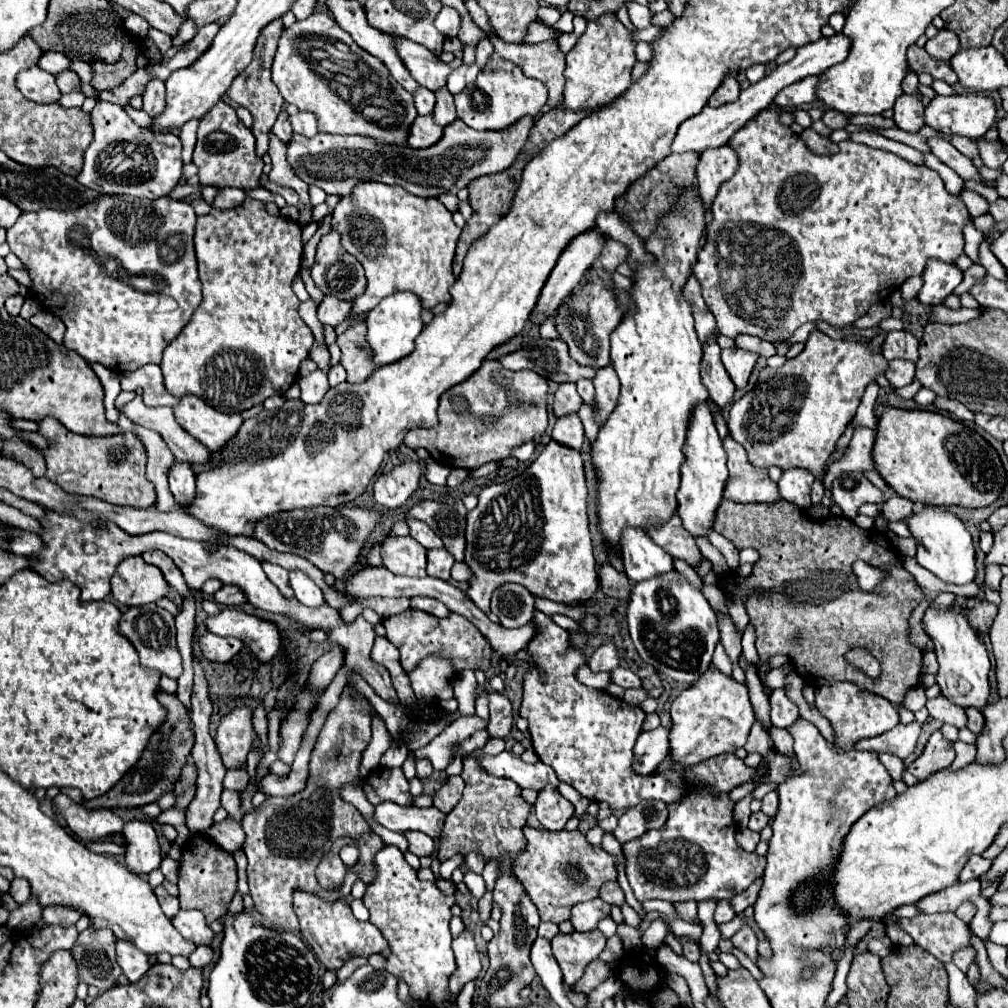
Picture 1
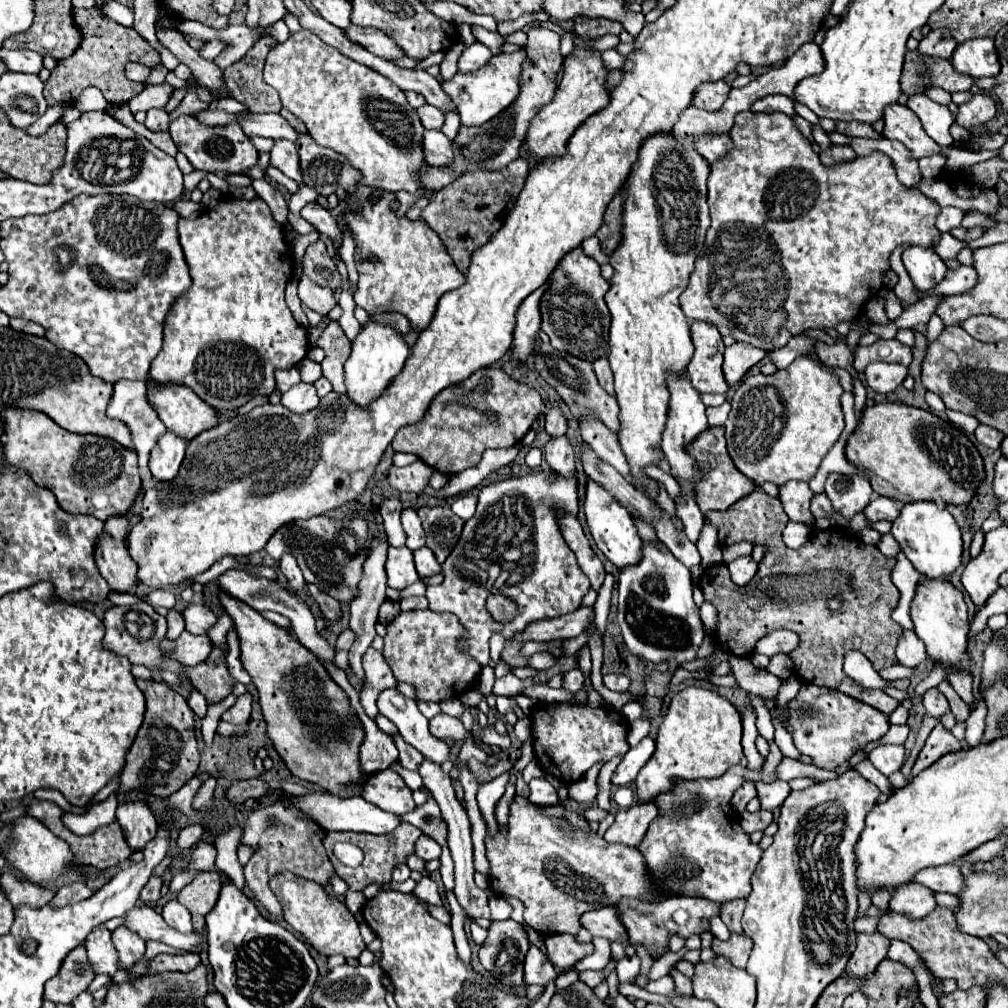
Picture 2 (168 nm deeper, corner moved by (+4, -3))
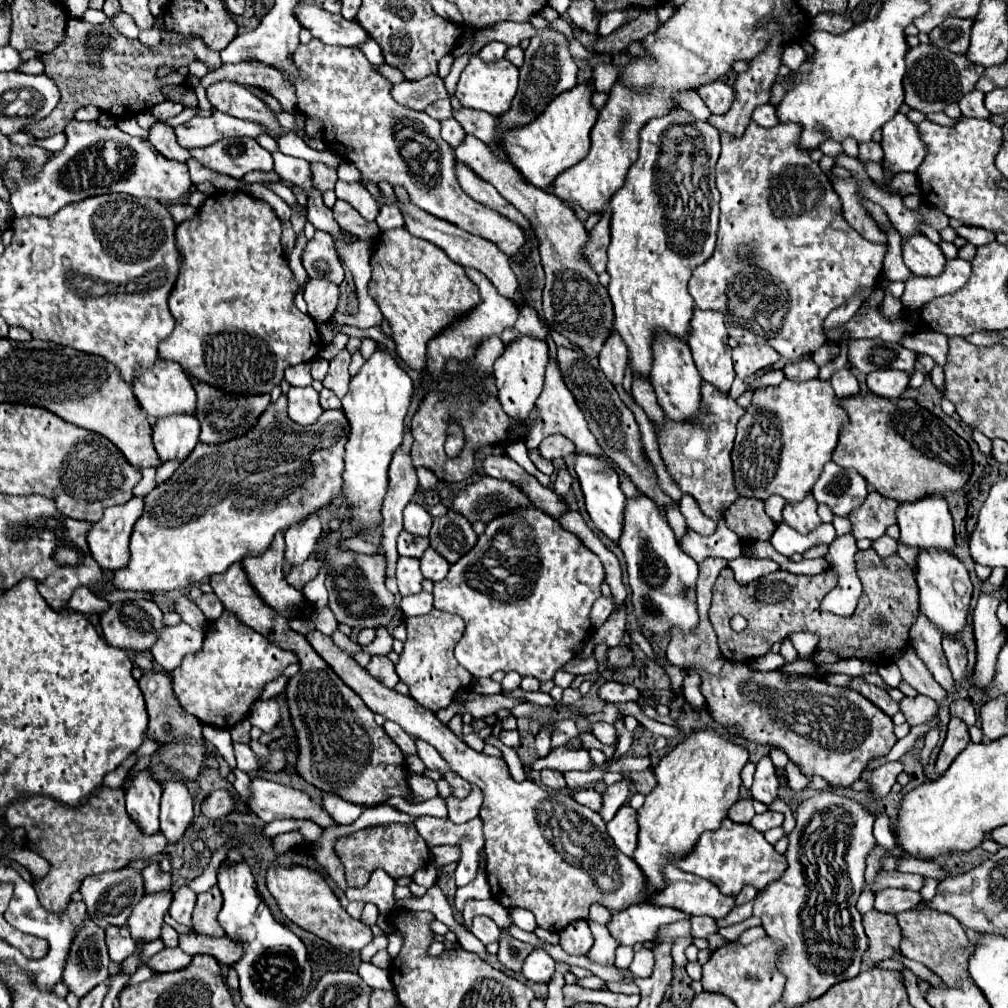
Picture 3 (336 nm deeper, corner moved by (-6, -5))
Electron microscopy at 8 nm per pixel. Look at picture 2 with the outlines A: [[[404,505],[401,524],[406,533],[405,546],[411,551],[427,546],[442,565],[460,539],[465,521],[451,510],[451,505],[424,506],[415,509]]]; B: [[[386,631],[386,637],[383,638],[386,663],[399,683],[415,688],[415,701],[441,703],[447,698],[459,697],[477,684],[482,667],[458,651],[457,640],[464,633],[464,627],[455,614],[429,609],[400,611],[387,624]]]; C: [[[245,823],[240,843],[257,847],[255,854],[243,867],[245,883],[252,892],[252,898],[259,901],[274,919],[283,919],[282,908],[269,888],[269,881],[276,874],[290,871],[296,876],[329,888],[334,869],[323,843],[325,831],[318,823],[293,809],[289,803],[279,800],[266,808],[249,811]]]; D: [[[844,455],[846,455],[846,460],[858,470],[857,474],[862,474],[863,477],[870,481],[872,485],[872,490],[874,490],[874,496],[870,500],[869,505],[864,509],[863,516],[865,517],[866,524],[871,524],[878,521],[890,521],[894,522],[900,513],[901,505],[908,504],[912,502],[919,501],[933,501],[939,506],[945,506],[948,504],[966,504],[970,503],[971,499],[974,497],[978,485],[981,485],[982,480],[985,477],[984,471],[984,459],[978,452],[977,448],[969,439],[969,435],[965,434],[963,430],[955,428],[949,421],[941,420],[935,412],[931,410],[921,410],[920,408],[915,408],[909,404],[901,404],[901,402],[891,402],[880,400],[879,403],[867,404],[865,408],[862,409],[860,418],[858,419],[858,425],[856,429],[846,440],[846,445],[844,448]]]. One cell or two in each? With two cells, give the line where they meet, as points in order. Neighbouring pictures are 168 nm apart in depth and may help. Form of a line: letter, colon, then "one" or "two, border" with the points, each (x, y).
A: two, border (417, 510), (416, 513), (424, 533), (425, 545)
B: one
C: one
D: two, border (874, 496), (879, 494), (891, 497), (900, 505)

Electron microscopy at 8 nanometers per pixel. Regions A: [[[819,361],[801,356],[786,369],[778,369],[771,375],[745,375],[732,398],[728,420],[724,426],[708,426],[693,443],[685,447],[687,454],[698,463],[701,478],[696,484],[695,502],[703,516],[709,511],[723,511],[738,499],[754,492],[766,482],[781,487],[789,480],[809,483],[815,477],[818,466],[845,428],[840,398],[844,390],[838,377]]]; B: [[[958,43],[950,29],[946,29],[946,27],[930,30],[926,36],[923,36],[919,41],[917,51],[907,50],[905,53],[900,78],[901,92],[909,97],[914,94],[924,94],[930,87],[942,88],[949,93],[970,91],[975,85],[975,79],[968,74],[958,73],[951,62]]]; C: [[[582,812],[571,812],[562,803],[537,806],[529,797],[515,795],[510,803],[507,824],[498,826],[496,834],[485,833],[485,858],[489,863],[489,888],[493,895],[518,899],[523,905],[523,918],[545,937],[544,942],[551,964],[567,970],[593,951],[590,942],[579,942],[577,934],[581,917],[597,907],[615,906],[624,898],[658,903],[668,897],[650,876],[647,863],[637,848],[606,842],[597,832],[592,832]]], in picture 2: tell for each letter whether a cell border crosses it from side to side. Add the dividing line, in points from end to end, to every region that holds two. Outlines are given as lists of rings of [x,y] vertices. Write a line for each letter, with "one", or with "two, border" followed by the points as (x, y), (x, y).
A: two, border (725, 425), (724, 442), (731, 462), (757, 487)
B: two, border (917, 51), (934, 56), (950, 59)
C: two, border (575, 935), (568, 932), (558, 932), (549, 933), (545, 937)

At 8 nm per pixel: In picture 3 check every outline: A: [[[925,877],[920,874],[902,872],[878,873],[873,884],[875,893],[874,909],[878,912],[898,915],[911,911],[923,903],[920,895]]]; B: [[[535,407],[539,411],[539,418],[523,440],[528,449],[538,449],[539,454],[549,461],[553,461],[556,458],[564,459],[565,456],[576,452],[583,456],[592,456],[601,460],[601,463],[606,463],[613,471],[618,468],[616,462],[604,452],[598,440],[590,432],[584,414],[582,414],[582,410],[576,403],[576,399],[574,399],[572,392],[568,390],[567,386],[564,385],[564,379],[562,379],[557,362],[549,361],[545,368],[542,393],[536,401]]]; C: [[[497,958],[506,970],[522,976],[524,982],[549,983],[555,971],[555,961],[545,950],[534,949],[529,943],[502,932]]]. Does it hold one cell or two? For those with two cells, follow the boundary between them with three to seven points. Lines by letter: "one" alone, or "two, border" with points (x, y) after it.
A: two, border (918, 891), (907, 888), (885, 887), (874, 892)
B: two, border (537, 448), (548, 435), (562, 433), (573, 443), (575, 451)
C: two, border (533, 948), (523, 961), (520, 975)

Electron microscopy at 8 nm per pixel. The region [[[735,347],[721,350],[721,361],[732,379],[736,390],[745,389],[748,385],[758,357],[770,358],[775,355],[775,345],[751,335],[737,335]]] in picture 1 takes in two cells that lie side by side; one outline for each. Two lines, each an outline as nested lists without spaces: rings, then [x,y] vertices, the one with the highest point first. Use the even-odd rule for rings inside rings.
[[[737,335],[734,339],[736,348],[745,349],[758,354],[758,356],[770,358],[775,355],[775,345],[768,341],[763,341],[759,337],[751,335]]]
[[[736,347],[721,350],[721,361],[736,390],[745,389],[748,385],[748,377],[751,375],[758,357],[756,353]]]

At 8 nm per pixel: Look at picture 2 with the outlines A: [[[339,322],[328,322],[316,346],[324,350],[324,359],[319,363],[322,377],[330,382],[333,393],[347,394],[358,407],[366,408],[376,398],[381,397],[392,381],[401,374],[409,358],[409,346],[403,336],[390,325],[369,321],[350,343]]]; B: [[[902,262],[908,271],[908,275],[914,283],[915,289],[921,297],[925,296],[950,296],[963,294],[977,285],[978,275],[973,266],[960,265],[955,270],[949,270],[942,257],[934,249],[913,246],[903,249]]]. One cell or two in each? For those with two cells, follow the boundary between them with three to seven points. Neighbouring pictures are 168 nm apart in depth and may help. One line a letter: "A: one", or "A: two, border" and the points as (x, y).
A: two, border (351, 343), (349, 355), (343, 364), (345, 392)
B: two, border (948, 269), (944, 277), (932, 288), (920, 294)

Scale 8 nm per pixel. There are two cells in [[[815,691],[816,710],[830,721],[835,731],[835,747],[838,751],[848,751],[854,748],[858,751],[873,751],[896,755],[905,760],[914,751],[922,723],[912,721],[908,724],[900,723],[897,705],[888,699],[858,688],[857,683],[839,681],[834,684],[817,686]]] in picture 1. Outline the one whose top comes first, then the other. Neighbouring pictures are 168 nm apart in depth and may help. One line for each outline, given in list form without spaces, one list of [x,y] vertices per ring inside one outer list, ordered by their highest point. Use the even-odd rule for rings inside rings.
[[[839,681],[834,684],[817,686],[815,689],[815,709],[827,721],[830,721],[832,728],[834,728],[835,747],[838,751],[851,750],[860,739],[882,735],[900,722],[897,705],[865,688],[858,688],[857,683]]]
[[[915,720],[906,725],[898,722],[898,725],[882,735],[860,739],[853,745],[853,748],[858,751],[873,751],[877,754],[888,753],[905,760],[916,747],[922,732],[922,725]]]

